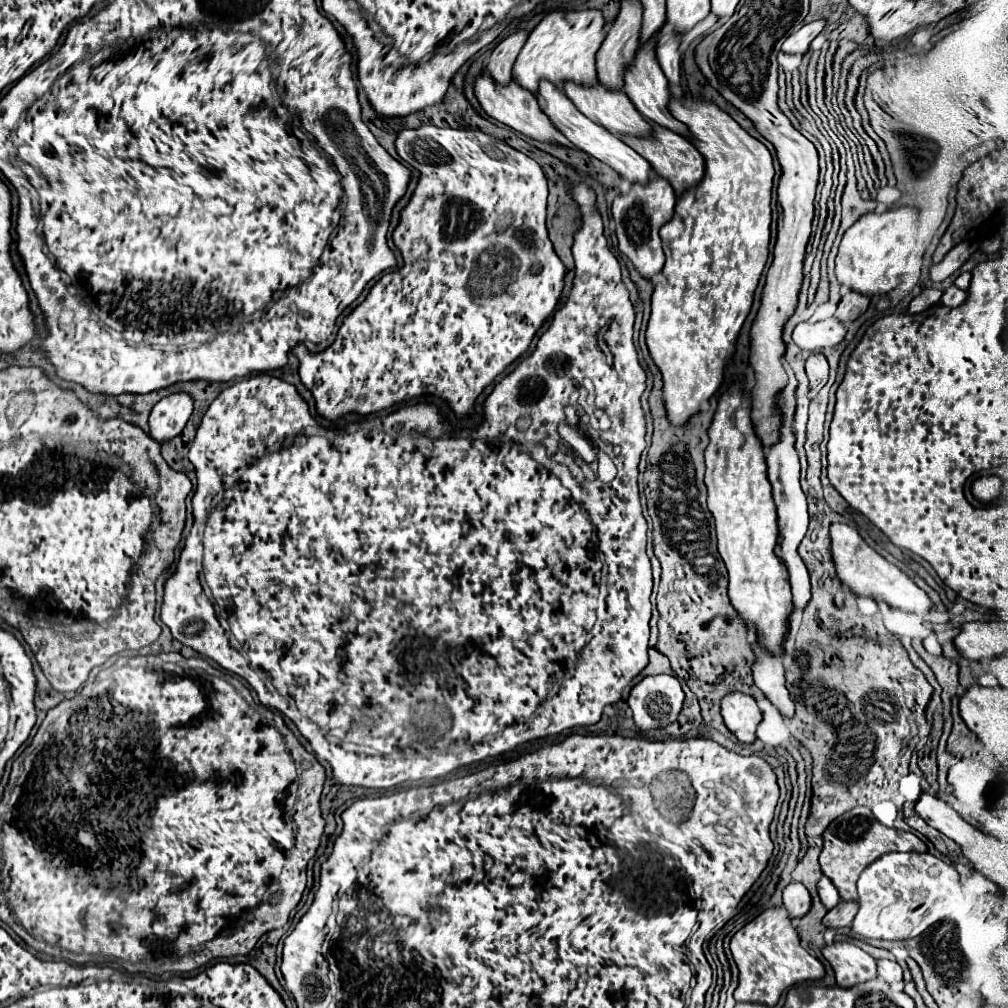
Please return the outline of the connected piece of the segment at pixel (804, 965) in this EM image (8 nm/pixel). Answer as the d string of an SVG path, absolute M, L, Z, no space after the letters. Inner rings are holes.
M783 907L767 909L731 939L731 953L739 967L739 985L735 989L735 1001L763 1003L775 1007L781 993L803 981L819 981L825 975L823 963L801 947L797 929L793 927Z

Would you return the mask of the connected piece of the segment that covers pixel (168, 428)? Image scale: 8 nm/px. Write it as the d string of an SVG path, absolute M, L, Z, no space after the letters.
M185 391L171 393L163 397L149 415L149 433L159 443L165 443L179 435L193 413L193 395Z

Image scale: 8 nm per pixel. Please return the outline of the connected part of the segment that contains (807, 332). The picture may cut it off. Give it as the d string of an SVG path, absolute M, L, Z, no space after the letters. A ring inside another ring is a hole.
M825 319L819 323L799 323L793 331L793 341L805 351L819 351L825 347L835 347L843 341L847 329L837 319Z

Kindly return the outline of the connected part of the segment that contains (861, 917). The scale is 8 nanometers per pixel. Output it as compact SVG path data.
M887 853L863 869L859 881L859 913L851 927L869 939L913 939L939 921L963 911L974 896L961 897L961 883L955 865L931 853Z

